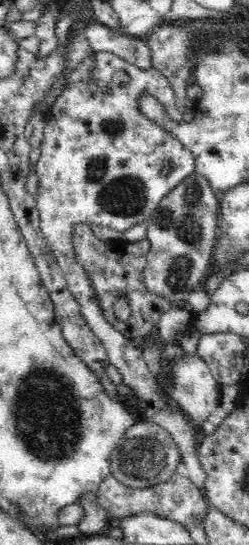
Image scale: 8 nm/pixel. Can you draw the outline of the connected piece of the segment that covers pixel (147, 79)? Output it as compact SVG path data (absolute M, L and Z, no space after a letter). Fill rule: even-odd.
M94 52L95 67L90 73L90 77L85 81L68 84L63 89L62 94L55 99L49 113L46 116L44 127L44 138L40 147L40 158L37 160L37 175L39 180L38 192L34 196L36 208L40 212L40 228L46 242L53 250L57 263L66 275L68 288L73 297L79 302L80 310L86 322L91 327L92 332L103 342L110 364L115 366L123 376L123 384L131 388L131 396L137 398L137 407L146 421L156 423L167 430L171 438L177 444L181 459L190 480L200 489L207 481L207 472L199 460L198 447L201 443L201 434L195 428L195 424L189 417L173 402L159 392L156 375L149 371L147 363L143 358L142 347L137 348L131 339L125 337L115 327L111 326L99 308L99 298L97 292L91 284L91 276L88 271L76 261L75 248L73 248L73 231L75 225L84 223L87 226L99 225L110 227L117 231L124 232L126 229L140 223L146 223L161 202L161 199L177 187L184 179L189 178L195 172L195 160L192 151L189 151L179 138L163 126L149 120L141 110L139 110L139 97L141 95L151 95L158 101L175 126L183 122L183 114L178 110L175 101L175 92L171 88L171 82L161 74L161 72L151 67L142 70L140 67L125 61L121 56L109 52ZM117 70L125 71L130 81L127 85L115 84L113 73Z

